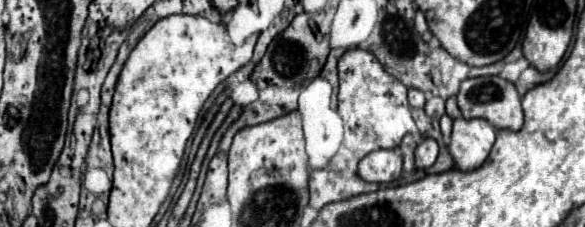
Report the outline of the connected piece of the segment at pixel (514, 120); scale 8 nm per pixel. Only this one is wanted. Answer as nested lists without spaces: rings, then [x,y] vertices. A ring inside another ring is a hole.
[[[492,75],[492,77],[476,77],[476,79],[466,79],[462,85],[460,85],[460,91],[458,91],[458,107],[464,115],[464,119],[474,119],[474,117],[480,117],[480,119],[486,119],[490,121],[496,129],[512,129],[512,131],[518,131],[524,123],[524,115],[522,115],[522,105],[520,105],[520,95],[514,87],[514,83],[498,77],[498,75]]]

